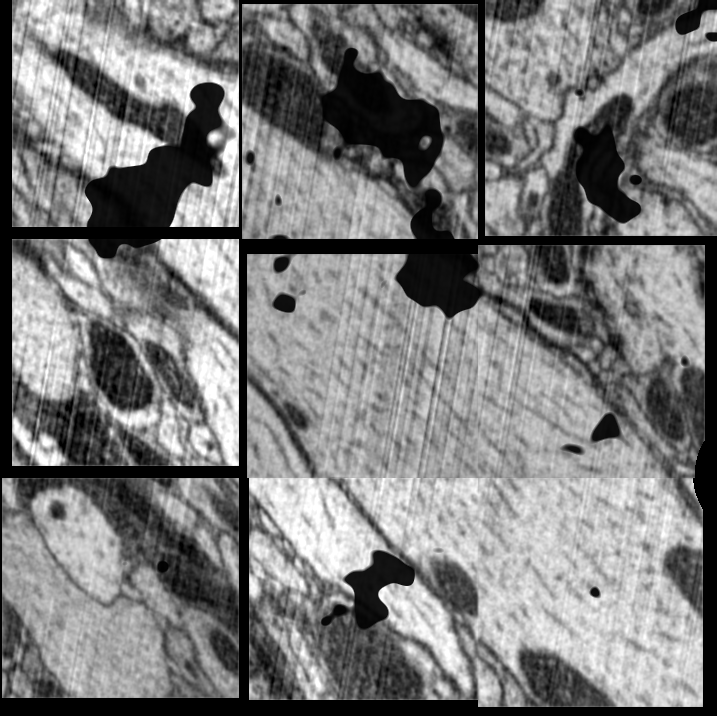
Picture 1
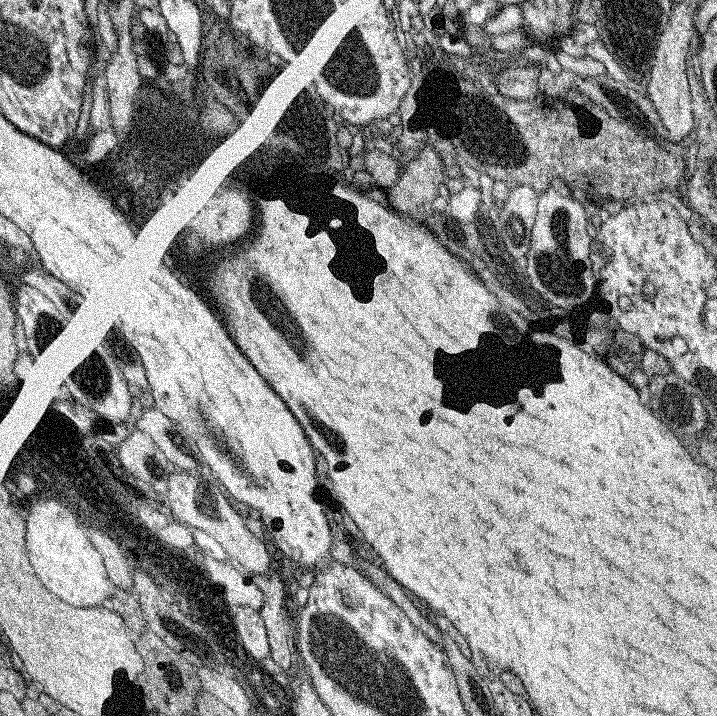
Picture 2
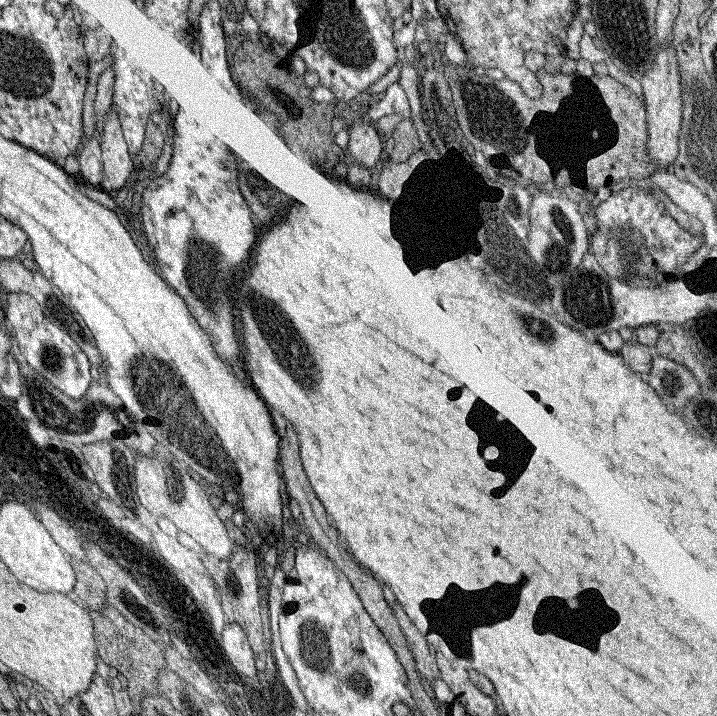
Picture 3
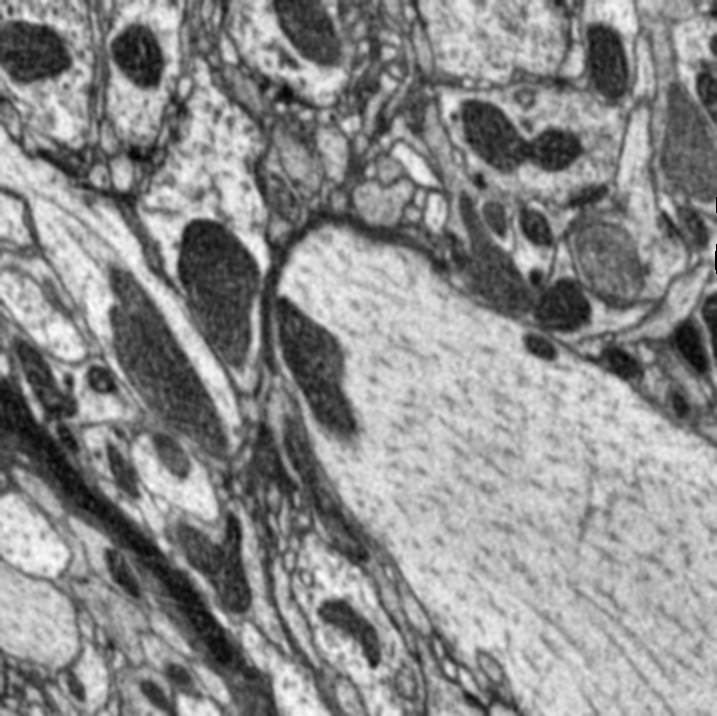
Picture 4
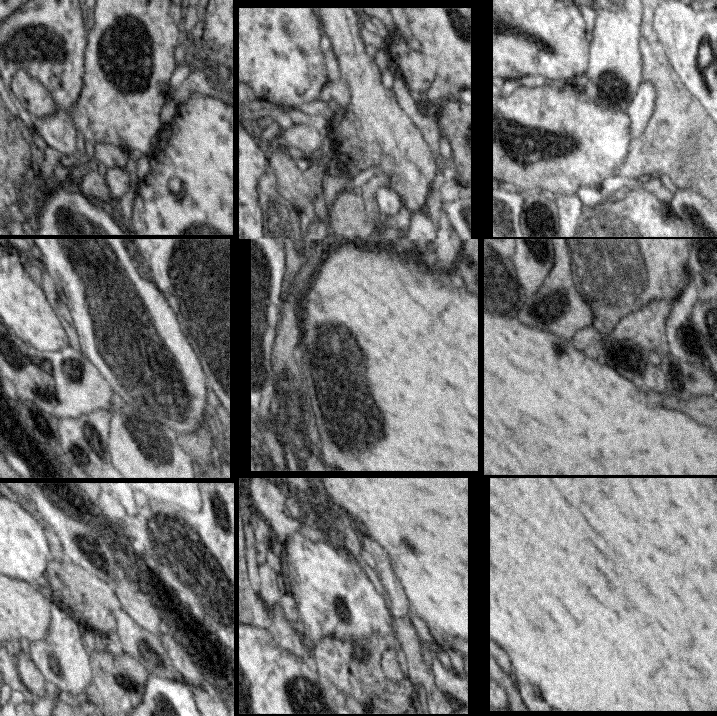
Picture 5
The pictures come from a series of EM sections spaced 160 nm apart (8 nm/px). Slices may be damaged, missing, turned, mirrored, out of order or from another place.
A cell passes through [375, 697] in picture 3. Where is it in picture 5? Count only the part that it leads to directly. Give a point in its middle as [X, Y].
[334, 598]

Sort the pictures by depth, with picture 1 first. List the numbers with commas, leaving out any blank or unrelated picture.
1, 2, 3, 4, 5

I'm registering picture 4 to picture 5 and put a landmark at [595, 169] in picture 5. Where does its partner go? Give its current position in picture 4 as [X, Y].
[581, 171]

